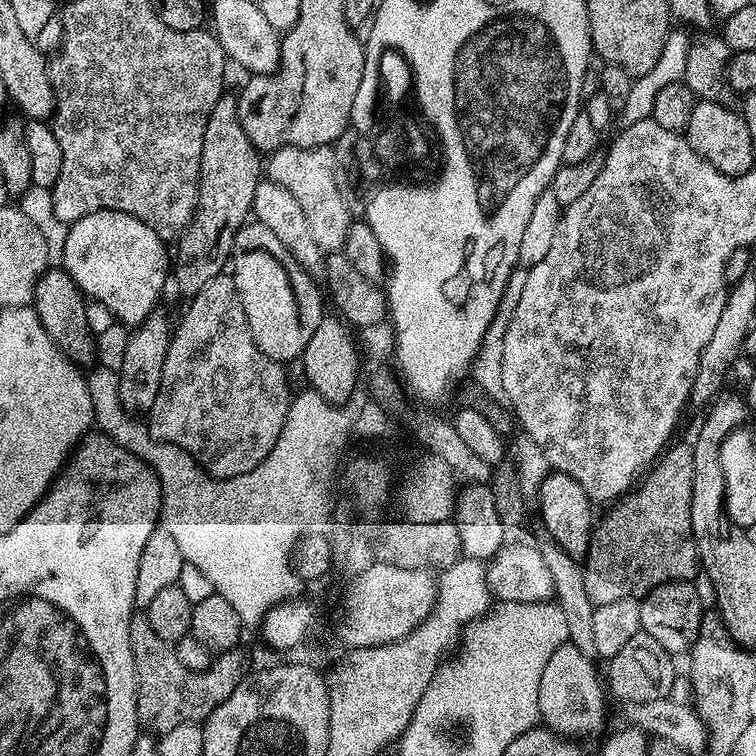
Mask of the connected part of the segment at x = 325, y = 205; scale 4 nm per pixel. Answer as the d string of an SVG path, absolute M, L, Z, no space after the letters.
M286 146L271 153L266 160L267 179L285 187L294 194L296 201L302 206L306 219L310 222L310 231L314 241L324 254L339 252L346 242L346 234L354 219L349 212L336 181L336 153L331 147L295 148Z

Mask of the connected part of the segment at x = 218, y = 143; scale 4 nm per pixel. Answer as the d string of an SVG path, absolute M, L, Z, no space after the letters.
M222 94L218 102L214 102L214 110L206 122L206 134L202 134L202 166L200 167L200 181L198 182L198 198L192 220L188 229L181 234L174 248L174 259L170 264L170 276L176 280L176 288L191 298L207 286L213 278L218 278L229 267L234 238L238 230L244 227L252 212L255 188L262 179L262 156L255 146L246 138L246 130L242 130L242 122L238 122L238 102L236 96Z

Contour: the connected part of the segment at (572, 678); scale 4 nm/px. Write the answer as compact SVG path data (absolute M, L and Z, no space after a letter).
M563 644L550 654L550 662L546 662L542 670L542 682L538 682L538 710L543 727L551 728L561 738L580 738L576 736L592 736L604 728L604 696L606 688L602 676L596 673L593 657L582 654L578 646Z

